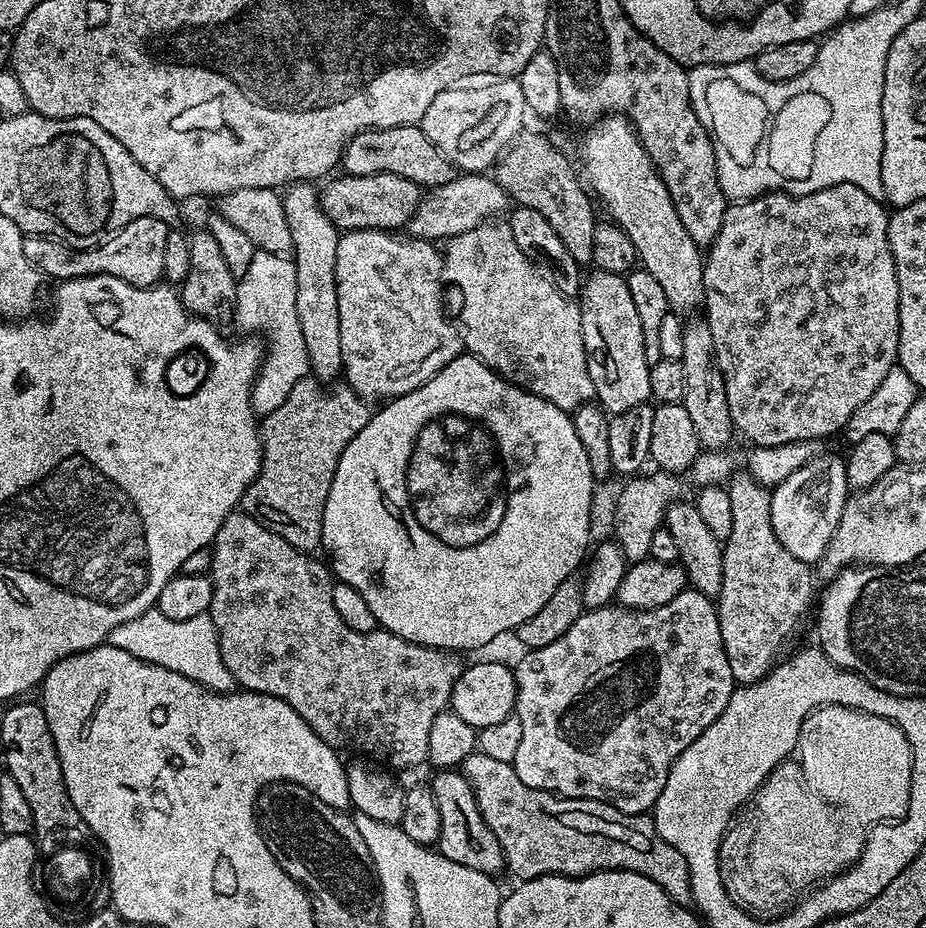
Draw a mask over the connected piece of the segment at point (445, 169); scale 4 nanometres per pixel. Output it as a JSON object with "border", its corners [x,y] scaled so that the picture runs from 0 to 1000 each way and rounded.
{"border":[[[448,134],[429,138],[398,138],[395,142],[388,142],[371,158],[369,181],[378,190],[405,185],[430,188],[434,192],[443,192],[443,196],[458,205],[477,200],[495,189],[494,182],[476,166],[473,157],[469,157],[469,153],[464,153],[464,149],[460,149],[458,141]]]}

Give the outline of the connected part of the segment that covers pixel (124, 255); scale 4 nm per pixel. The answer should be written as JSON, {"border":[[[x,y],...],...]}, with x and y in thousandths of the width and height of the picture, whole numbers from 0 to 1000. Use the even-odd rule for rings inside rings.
{"border":[[[145,235],[132,248],[122,250],[116,259],[102,267],[80,268],[68,263],[66,259],[57,259],[51,254],[26,254],[27,276],[35,286],[44,291],[49,298],[57,297],[57,303],[79,302],[82,297],[122,297],[132,300],[132,304],[140,304],[150,310],[162,310],[165,306],[174,305],[177,292],[175,291],[175,269],[179,269],[179,256],[184,249],[183,242],[171,235]]]}

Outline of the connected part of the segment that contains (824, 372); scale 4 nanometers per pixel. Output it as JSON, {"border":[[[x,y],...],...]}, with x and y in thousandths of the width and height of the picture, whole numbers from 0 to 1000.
{"border":[[[921,198],[896,200],[892,205],[883,205],[869,211],[853,211],[849,207],[826,207],[824,211],[816,211],[812,216],[787,219],[785,226],[782,227],[780,248],[775,248],[771,261],[765,264],[762,275],[760,276],[760,327],[758,332],[759,335],[765,335],[762,344],[767,351],[767,360],[769,361],[769,379],[773,384],[773,393],[778,395],[778,402],[784,416],[784,438],[788,438],[790,460],[798,469],[800,466],[809,474],[809,480],[817,483],[835,483],[836,481],[844,481],[853,476],[866,476],[867,474],[886,476],[889,475],[889,470],[898,470],[902,466],[904,468],[910,467],[911,461],[922,446],[922,442],[927,442],[927,438],[931,438],[931,433],[935,433],[935,429],[940,429],[940,425],[944,425],[944,420],[948,420],[948,415],[952,413],[952,407],[957,407],[957,403],[961,403],[961,399],[969,395],[970,295],[965,291],[965,274],[961,269],[961,256],[959,255],[960,232],[960,225],[951,217],[940,213],[940,209],[935,209],[935,205],[927,205],[927,200],[922,200]]]}

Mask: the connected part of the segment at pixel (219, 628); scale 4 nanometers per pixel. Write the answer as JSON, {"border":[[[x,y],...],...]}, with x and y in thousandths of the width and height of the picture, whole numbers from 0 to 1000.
{"border":[[[262,550],[251,552],[244,563],[235,571],[235,575],[229,581],[227,596],[229,595],[229,648],[224,657],[224,663],[228,664],[231,670],[231,679],[235,683],[235,696],[238,697],[238,708],[240,713],[244,713],[244,722],[248,722],[252,734],[260,742],[270,746],[282,746],[292,748],[296,752],[305,752],[317,765],[322,765],[322,774],[348,795],[357,806],[370,808],[376,813],[388,813],[403,821],[409,821],[420,829],[428,828],[449,828],[456,824],[462,817],[462,800],[464,797],[464,782],[469,780],[469,774],[475,767],[481,766],[487,760],[490,735],[495,735],[499,723],[498,708],[484,700],[473,698],[461,698],[455,694],[448,694],[442,690],[435,690],[433,685],[427,685],[424,681],[407,679],[405,681],[388,681],[378,679],[369,666],[365,666],[365,657],[361,657],[361,644],[359,643],[359,631],[361,622],[355,609],[349,602],[340,603],[340,598],[332,595],[324,595],[309,580],[293,573],[287,566],[279,563],[273,556],[268,556]]]}

